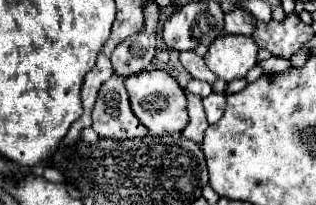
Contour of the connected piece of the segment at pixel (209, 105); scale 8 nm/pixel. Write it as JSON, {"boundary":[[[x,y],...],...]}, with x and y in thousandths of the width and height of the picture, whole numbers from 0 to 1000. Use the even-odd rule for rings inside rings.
{"boundary":[[[671,454],[671,463],[646,473],[639,502],[646,502],[646,541],[652,541],[652,571],[658,571],[658,600],[671,610],[703,571],[703,551],[715,532],[715,463],[709,454]]]}

